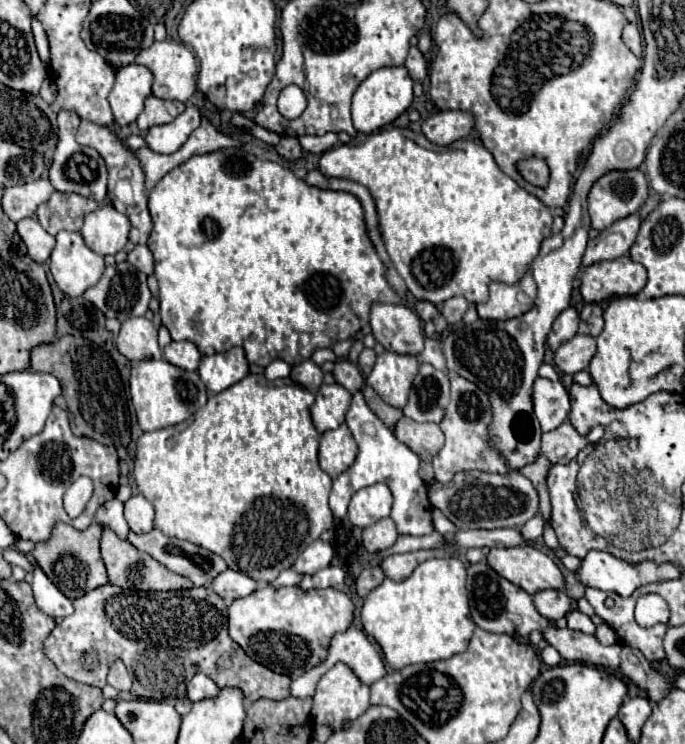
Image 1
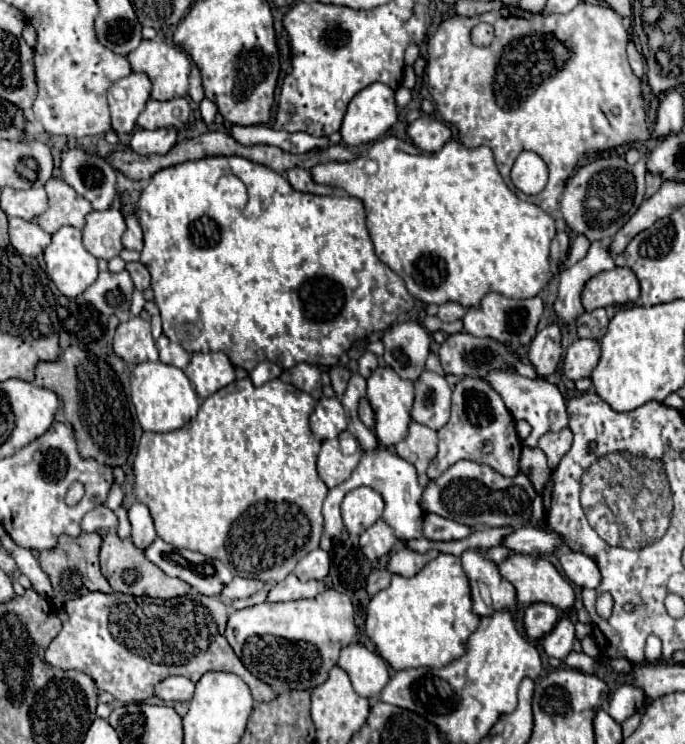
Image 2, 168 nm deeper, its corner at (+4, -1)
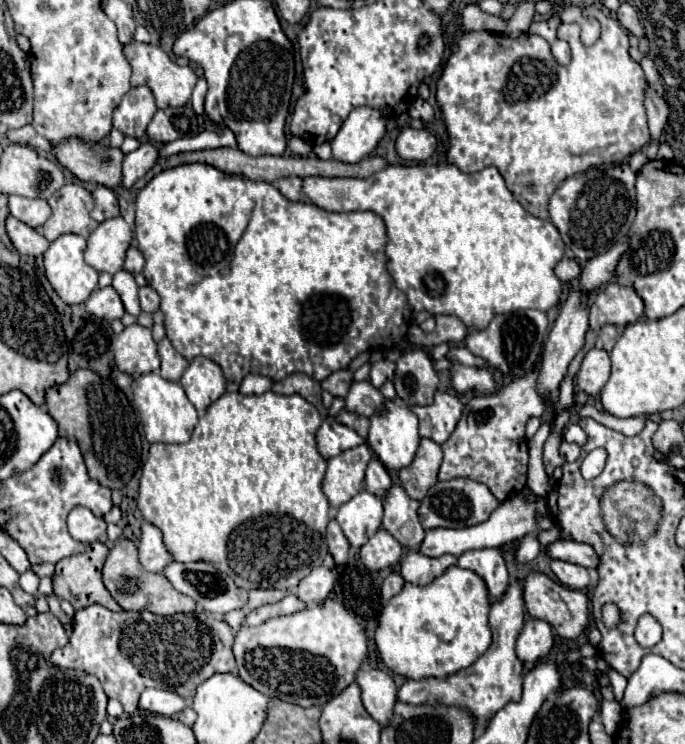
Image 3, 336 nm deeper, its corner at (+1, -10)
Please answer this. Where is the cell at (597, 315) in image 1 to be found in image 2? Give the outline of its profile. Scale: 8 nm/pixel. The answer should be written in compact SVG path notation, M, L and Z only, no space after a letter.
M605 309L585 311L577 319L577 335L587 339L601 339L607 333L607 323L609 323L609 317Z

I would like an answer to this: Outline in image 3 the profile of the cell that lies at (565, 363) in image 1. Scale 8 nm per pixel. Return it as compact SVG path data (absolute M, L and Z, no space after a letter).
M592 348L578 370L578 386L588 396L598 396L610 378L610 356L606 350Z

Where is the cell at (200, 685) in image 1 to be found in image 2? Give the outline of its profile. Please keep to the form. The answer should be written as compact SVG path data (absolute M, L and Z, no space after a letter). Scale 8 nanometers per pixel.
M169 677L155 687L155 695L163 701L191 701L195 683L187 677Z

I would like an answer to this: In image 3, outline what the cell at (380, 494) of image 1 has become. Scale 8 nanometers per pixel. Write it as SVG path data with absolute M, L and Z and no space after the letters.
M362 490L338 508L336 522L340 524L350 546L360 548L364 546L364 540L368 540L368 536L374 536L380 528L382 514L382 502L374 494Z

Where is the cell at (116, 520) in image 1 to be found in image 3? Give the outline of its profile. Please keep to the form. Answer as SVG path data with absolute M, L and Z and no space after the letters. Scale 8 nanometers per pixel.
M76 506L68 514L68 532L74 540L90 544L90 542L104 542L106 540L106 522L94 516L88 508Z

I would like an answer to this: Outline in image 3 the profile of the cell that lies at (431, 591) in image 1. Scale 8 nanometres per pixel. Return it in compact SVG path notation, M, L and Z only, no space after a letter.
M450 566L440 578L430 582L428 586L404 584L402 592L396 594L380 614L380 624L376 630L376 646L382 656L382 662L392 672L412 680L422 680L430 676L446 678L462 668L468 668L492 644L492 630L488 626L490 604L492 602L488 598L488 588L484 580L476 572L458 566Z

